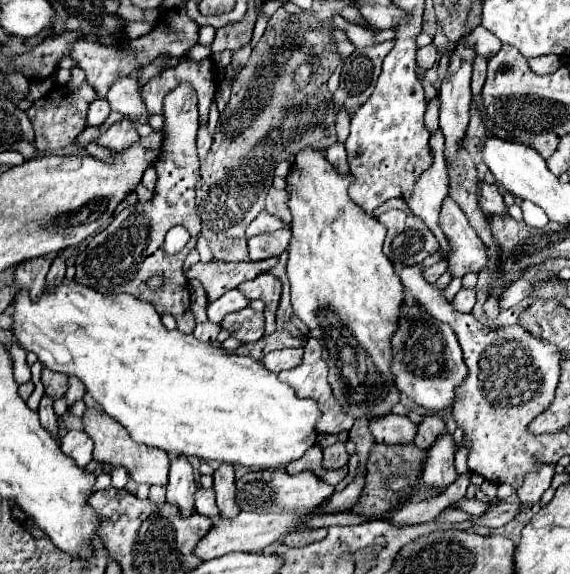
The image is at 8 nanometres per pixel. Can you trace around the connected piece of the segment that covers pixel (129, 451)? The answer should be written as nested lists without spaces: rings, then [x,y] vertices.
[[[87,408],[81,420],[83,420],[85,432],[89,434],[89,438],[95,444],[93,458],[97,462],[105,462],[111,466],[125,466],[129,470],[131,478],[139,484],[159,484],[159,486],[167,484],[169,454],[165,450],[157,450],[153,446],[133,442],[133,438],[129,438],[129,432],[119,422],[109,418],[109,414],[105,414],[105,412],[97,412],[95,408]]]

